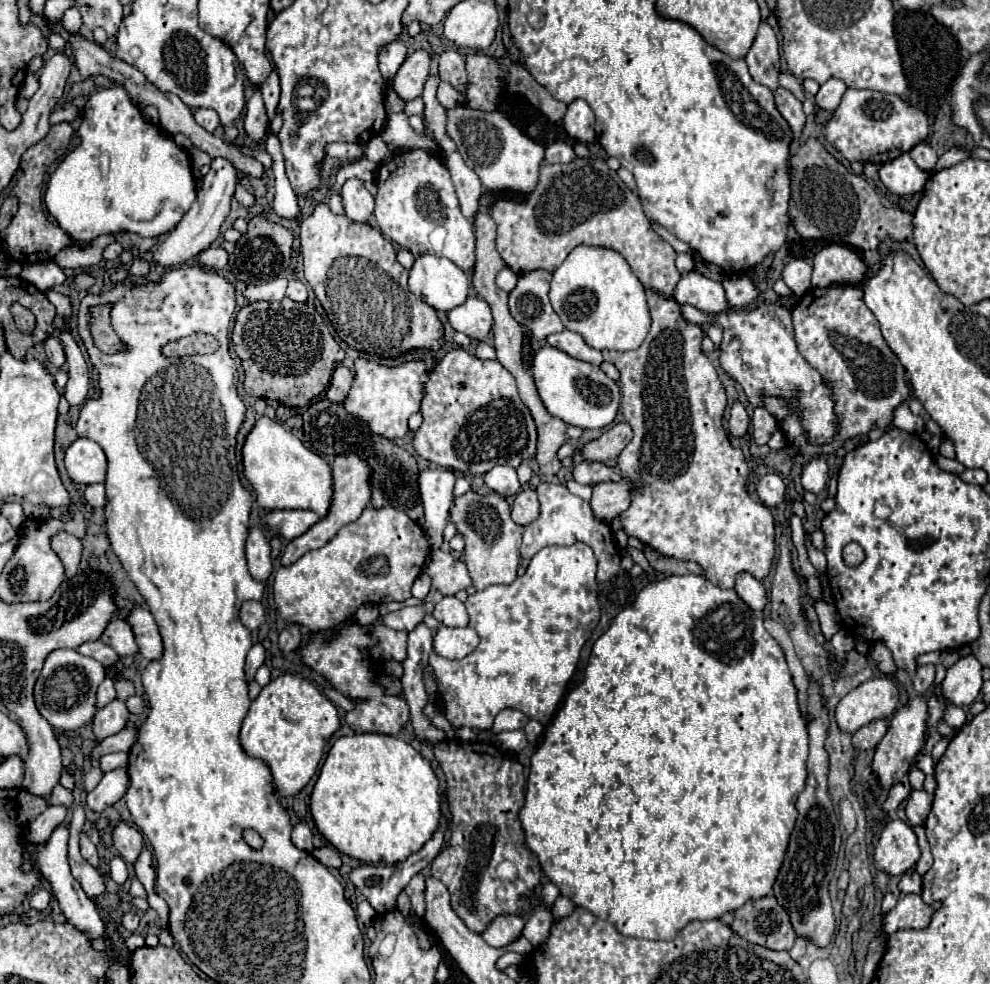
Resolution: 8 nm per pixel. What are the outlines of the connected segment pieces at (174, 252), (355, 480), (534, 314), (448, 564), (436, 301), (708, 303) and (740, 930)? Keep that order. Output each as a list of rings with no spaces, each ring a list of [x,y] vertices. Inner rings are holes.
[[[214,158],[210,166],[212,166],[212,170],[204,176],[204,184],[202,184],[202,188],[198,192],[198,198],[196,198],[194,206],[184,214],[182,222],[172,230],[172,234],[156,250],[154,260],[158,264],[162,264],[162,266],[182,264],[182,262],[198,256],[202,250],[206,250],[218,238],[220,226],[222,226],[224,218],[230,212],[230,202],[232,202],[238,170],[224,158]]]
[[[340,454],[334,458],[332,474],[334,474],[334,496],[332,496],[332,508],[330,508],[328,516],[322,518],[318,524],[314,524],[304,536],[298,536],[296,540],[292,540],[286,546],[286,552],[282,554],[282,566],[290,566],[302,554],[316,550],[316,548],[322,548],[344,524],[358,520],[360,514],[364,512],[364,508],[370,504],[370,500],[372,500],[372,482],[370,482],[372,468],[364,458],[360,458],[358,454]]]
[[[546,270],[528,272],[528,276],[518,278],[516,288],[510,292],[510,314],[526,324],[538,340],[564,330],[548,300],[550,280],[552,274]]]
[[[432,550],[426,572],[432,576],[432,586],[444,596],[454,596],[458,590],[466,590],[468,586],[472,586],[466,564],[460,558],[454,558],[452,552]]]
[[[422,254],[410,268],[408,288],[436,310],[452,310],[468,296],[466,274],[448,258]]]
[[[690,270],[680,278],[680,282],[674,288],[674,300],[680,304],[690,304],[706,314],[728,310],[722,284],[706,278],[696,270]]]
[[[774,896],[750,900],[738,908],[734,912],[732,930],[744,940],[770,950],[790,950],[796,940],[788,912]]]

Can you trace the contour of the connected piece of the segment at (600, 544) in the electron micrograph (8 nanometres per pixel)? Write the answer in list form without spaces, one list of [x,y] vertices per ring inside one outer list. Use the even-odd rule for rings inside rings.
[[[538,484],[536,486],[538,492],[538,502],[540,502],[540,514],[536,520],[532,520],[530,524],[524,526],[524,534],[522,534],[522,546],[520,546],[520,554],[522,558],[532,558],[538,550],[546,548],[546,546],[572,546],[576,542],[584,542],[588,544],[596,558],[598,558],[598,582],[606,582],[608,578],[612,578],[618,570],[620,570],[620,550],[614,544],[614,532],[606,522],[596,520],[590,502],[574,496],[564,484]]]

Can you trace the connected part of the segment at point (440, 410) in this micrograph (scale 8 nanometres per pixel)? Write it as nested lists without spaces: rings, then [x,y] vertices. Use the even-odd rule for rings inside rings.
[[[462,348],[450,350],[434,368],[422,400],[422,426],[414,432],[414,450],[428,462],[462,474],[486,474],[498,464],[518,468],[536,456],[536,426],[528,408],[518,398],[514,376],[498,360],[480,360]]]

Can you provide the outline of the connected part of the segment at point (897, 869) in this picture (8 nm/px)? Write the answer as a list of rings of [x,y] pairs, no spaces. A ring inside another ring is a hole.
[[[902,820],[888,822],[874,848],[874,866],[888,876],[902,876],[916,866],[918,858],[920,850],[912,826]]]

